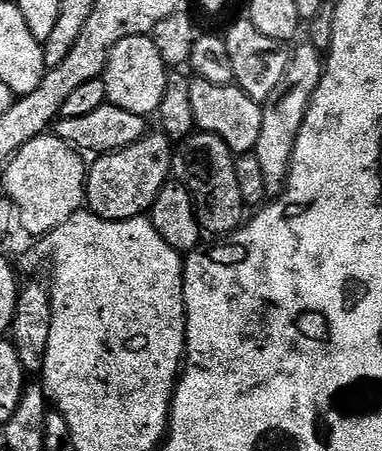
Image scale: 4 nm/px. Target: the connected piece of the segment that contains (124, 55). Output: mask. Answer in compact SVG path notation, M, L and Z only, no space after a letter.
M150 35L125 37L125 41L118 43L109 53L101 76L107 102L114 107L129 109L129 113L137 113L144 117L154 116L161 105L161 93L165 91L168 70Z

